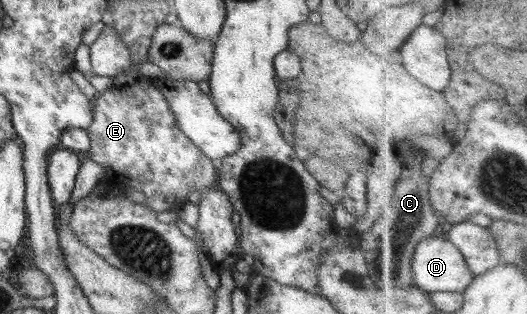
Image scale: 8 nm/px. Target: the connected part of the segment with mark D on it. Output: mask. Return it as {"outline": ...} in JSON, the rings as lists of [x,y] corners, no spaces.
{"outline":[[[434,235],[422,240],[417,246],[413,266],[415,272],[415,286],[422,288],[430,294],[436,292],[462,292],[474,284],[476,276],[470,268],[469,260],[462,249],[450,239]]]}

